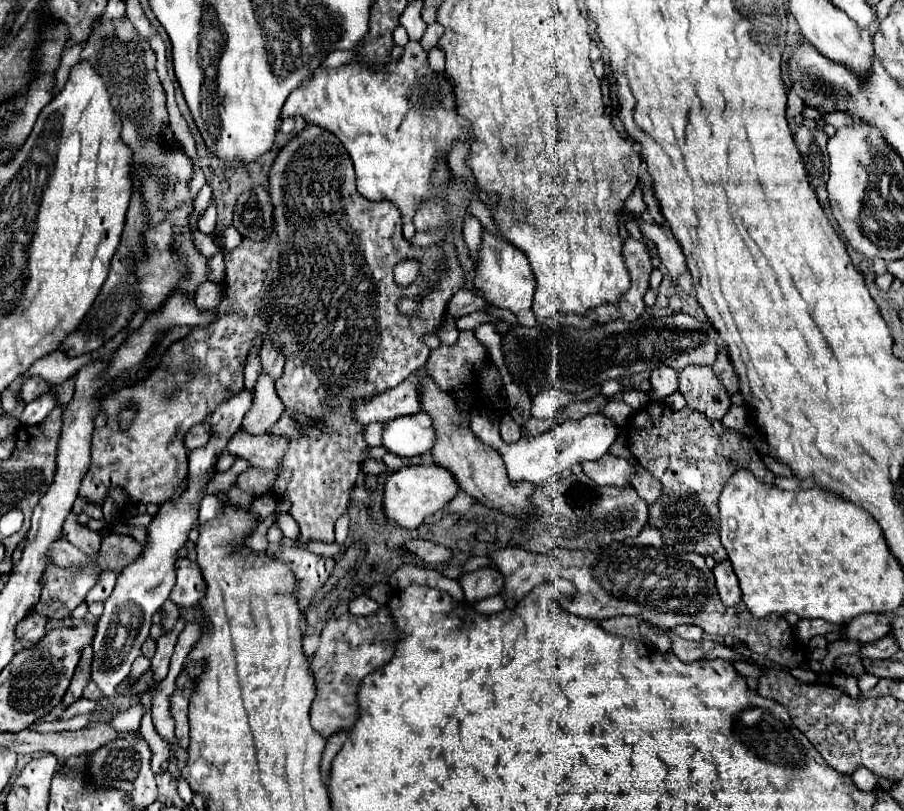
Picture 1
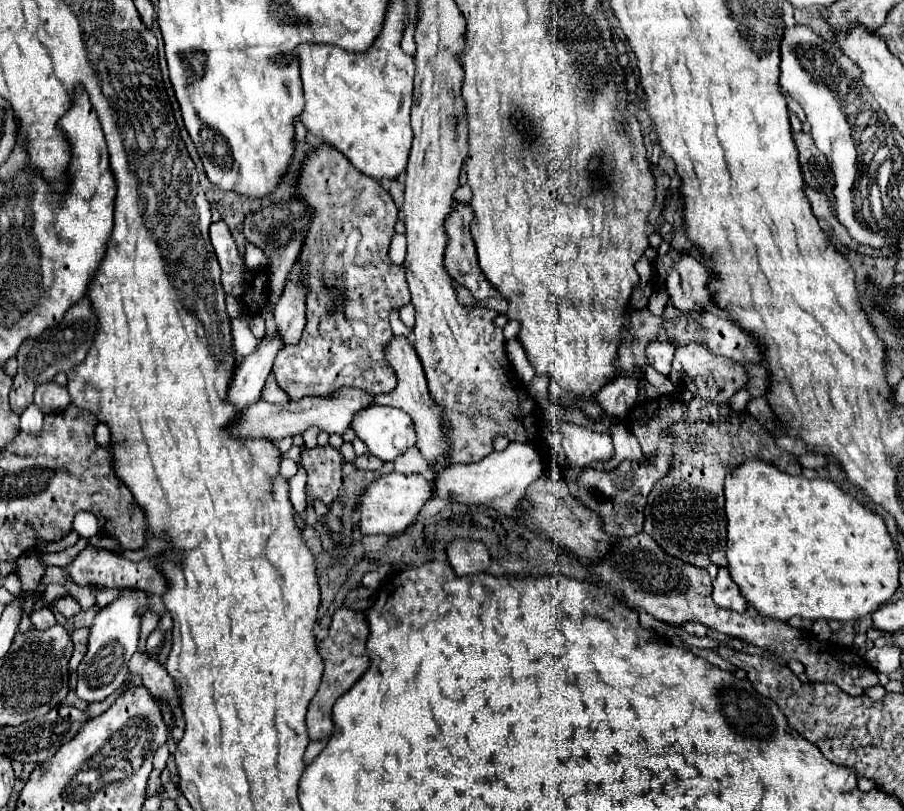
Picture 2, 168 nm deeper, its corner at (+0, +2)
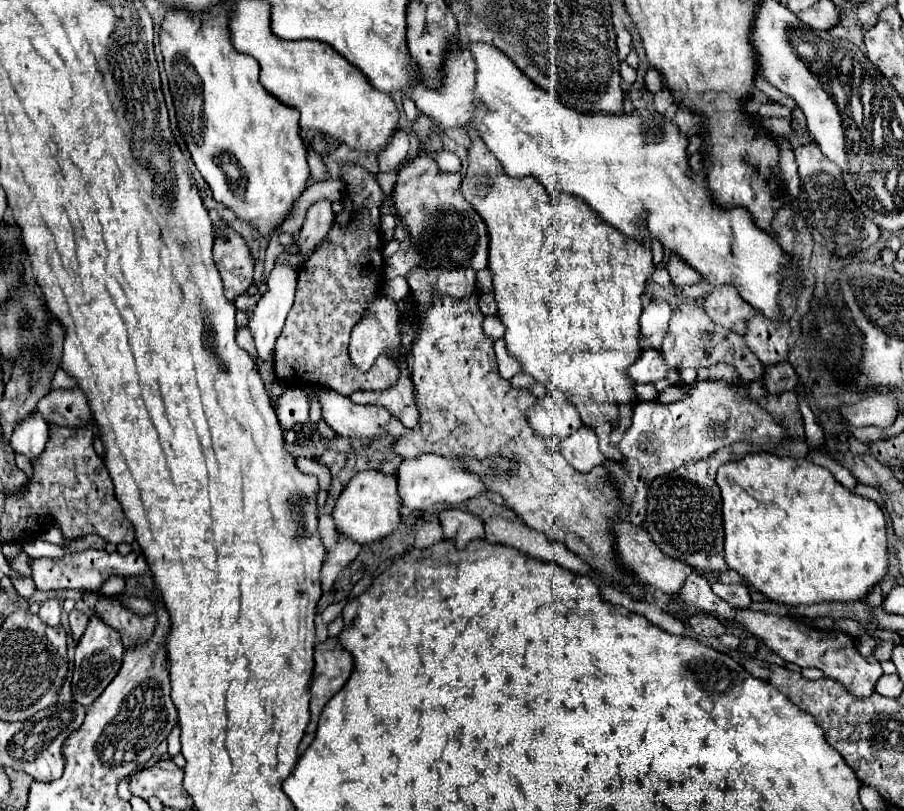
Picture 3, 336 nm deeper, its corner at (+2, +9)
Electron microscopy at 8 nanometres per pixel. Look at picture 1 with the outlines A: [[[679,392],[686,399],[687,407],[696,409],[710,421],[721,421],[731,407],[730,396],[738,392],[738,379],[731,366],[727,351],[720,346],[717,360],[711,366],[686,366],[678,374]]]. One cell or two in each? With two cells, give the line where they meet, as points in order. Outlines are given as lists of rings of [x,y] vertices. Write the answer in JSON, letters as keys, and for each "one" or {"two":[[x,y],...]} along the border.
{"A":{"two":[[711,366],[713,374],[729,396]]}}

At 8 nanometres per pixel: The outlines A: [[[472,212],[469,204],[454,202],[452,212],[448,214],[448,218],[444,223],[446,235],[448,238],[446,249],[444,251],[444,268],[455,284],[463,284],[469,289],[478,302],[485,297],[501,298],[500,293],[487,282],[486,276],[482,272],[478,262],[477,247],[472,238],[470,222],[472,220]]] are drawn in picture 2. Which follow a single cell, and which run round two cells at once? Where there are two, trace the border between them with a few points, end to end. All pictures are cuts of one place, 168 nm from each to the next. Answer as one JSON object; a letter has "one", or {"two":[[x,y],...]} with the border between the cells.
{"A":"one"}

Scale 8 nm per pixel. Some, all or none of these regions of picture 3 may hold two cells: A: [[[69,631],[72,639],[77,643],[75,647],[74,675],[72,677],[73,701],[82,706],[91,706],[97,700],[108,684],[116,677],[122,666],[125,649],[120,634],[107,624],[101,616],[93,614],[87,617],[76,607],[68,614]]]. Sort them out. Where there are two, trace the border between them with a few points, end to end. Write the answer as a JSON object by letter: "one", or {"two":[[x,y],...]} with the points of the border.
{"A":{"two":[[89,618],[82,635],[76,642]]}}

